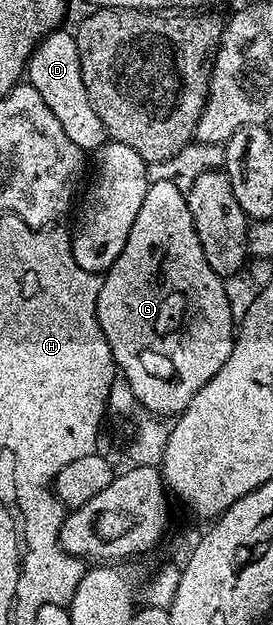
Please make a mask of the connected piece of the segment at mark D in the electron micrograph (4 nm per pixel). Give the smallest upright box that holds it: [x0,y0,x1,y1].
[24,29,108,153]

